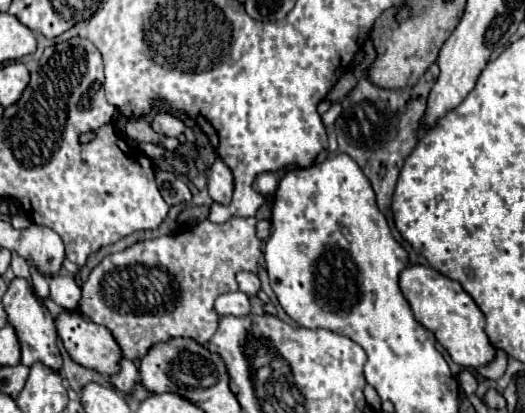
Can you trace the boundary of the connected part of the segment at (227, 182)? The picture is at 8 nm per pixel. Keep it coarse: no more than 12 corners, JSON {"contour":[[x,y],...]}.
{"contour":[[216,159],[208,175],[208,193],[228,205],[234,191],[232,171]]}

